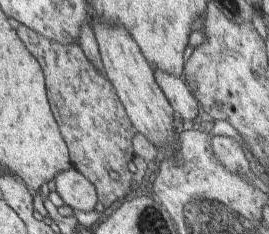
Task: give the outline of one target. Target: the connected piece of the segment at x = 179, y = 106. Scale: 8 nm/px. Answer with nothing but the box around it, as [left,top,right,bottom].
[154,70,199,126]

